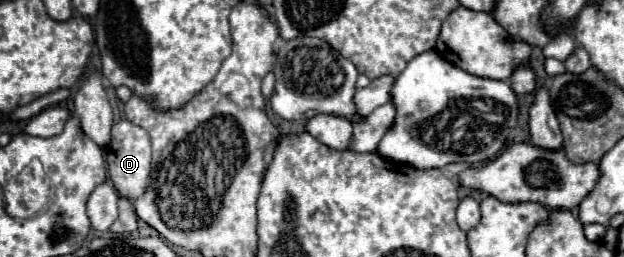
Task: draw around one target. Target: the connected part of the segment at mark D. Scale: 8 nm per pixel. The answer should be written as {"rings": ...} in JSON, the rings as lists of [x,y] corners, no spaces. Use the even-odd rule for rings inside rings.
{"rings":[[[120,120],[118,124],[112,126],[112,142],[110,148],[106,150],[106,160],[108,160],[108,176],[112,178],[114,188],[118,190],[120,196],[134,200],[146,190],[146,182],[150,176],[150,136],[144,128],[132,124],[130,120]]]}

